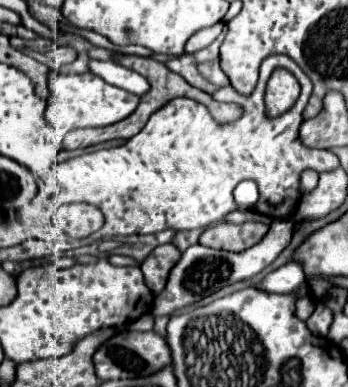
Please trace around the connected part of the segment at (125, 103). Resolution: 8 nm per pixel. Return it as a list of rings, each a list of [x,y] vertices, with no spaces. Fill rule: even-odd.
[[[52,72],[48,78],[48,88],[50,88],[50,98],[48,98],[48,108],[44,112],[44,118],[54,128],[74,130],[74,128],[110,126],[130,116],[138,106],[138,98],[134,94],[122,92],[120,88],[106,84],[102,78],[90,72],[84,72],[84,74]]]

